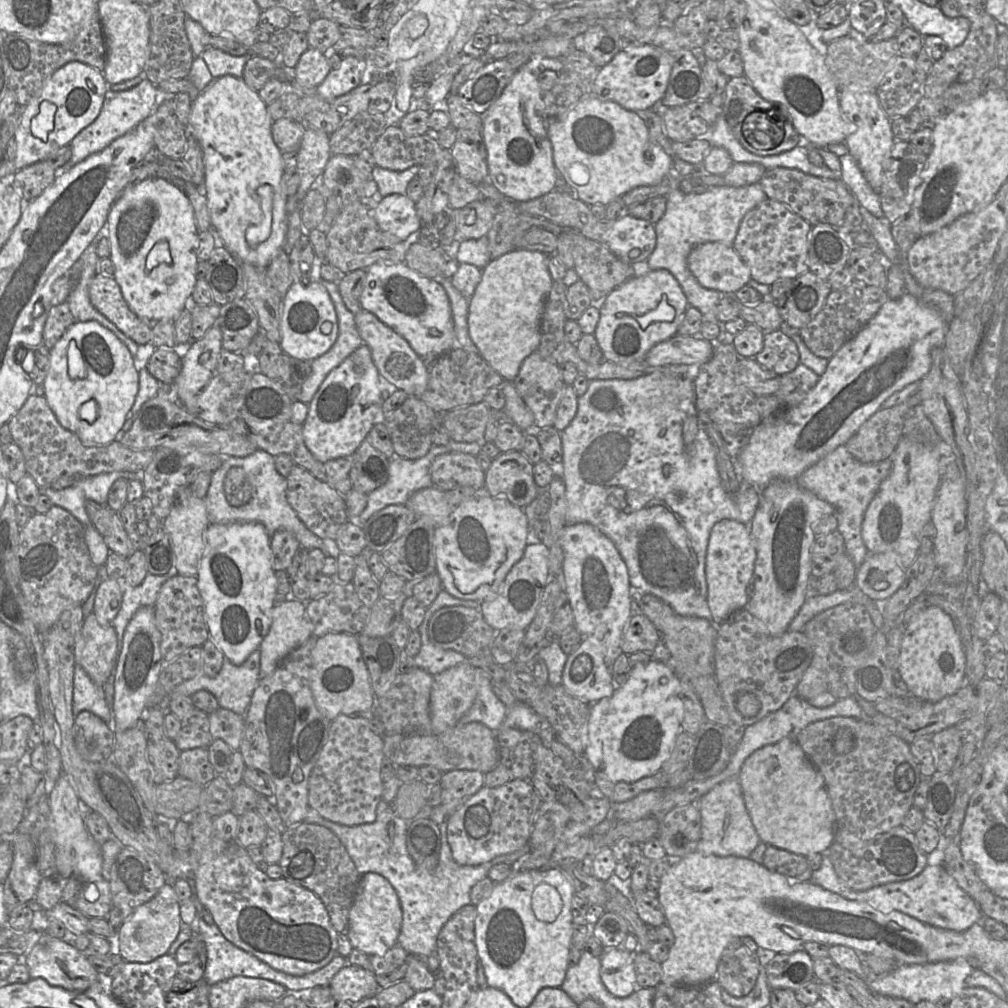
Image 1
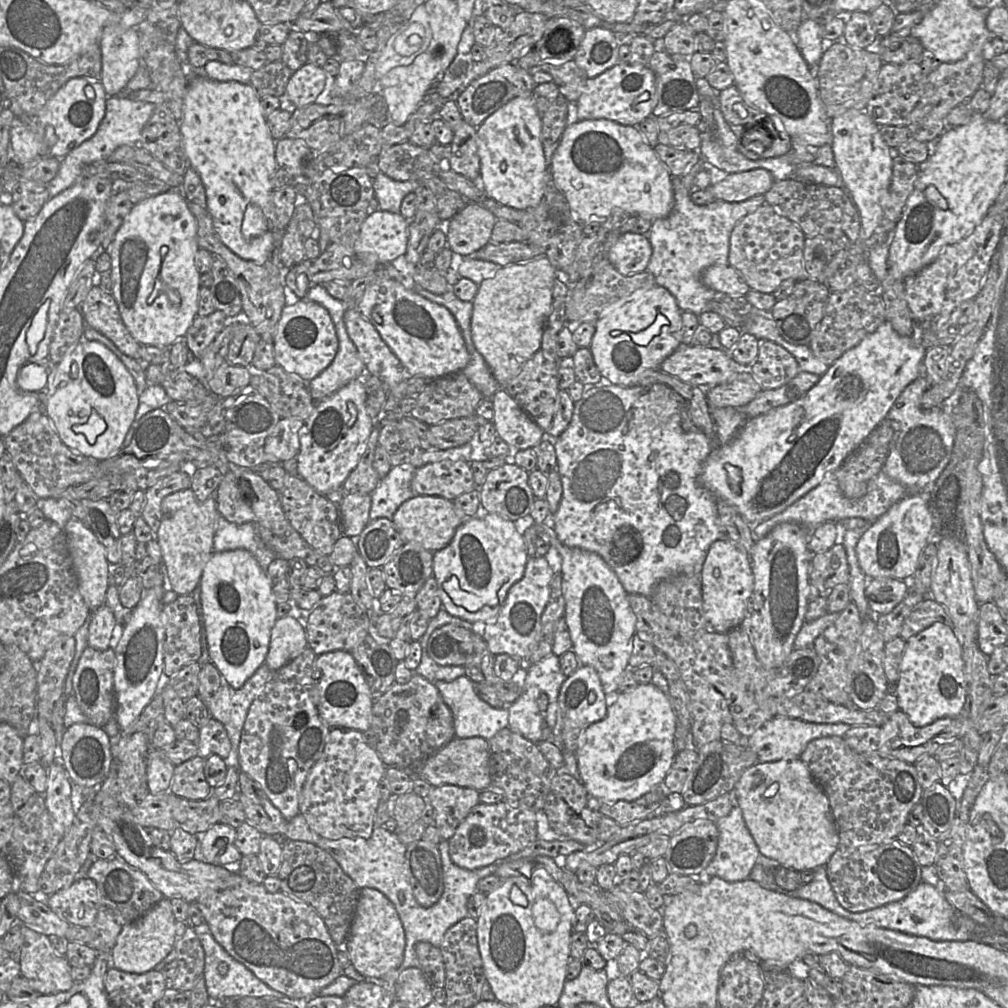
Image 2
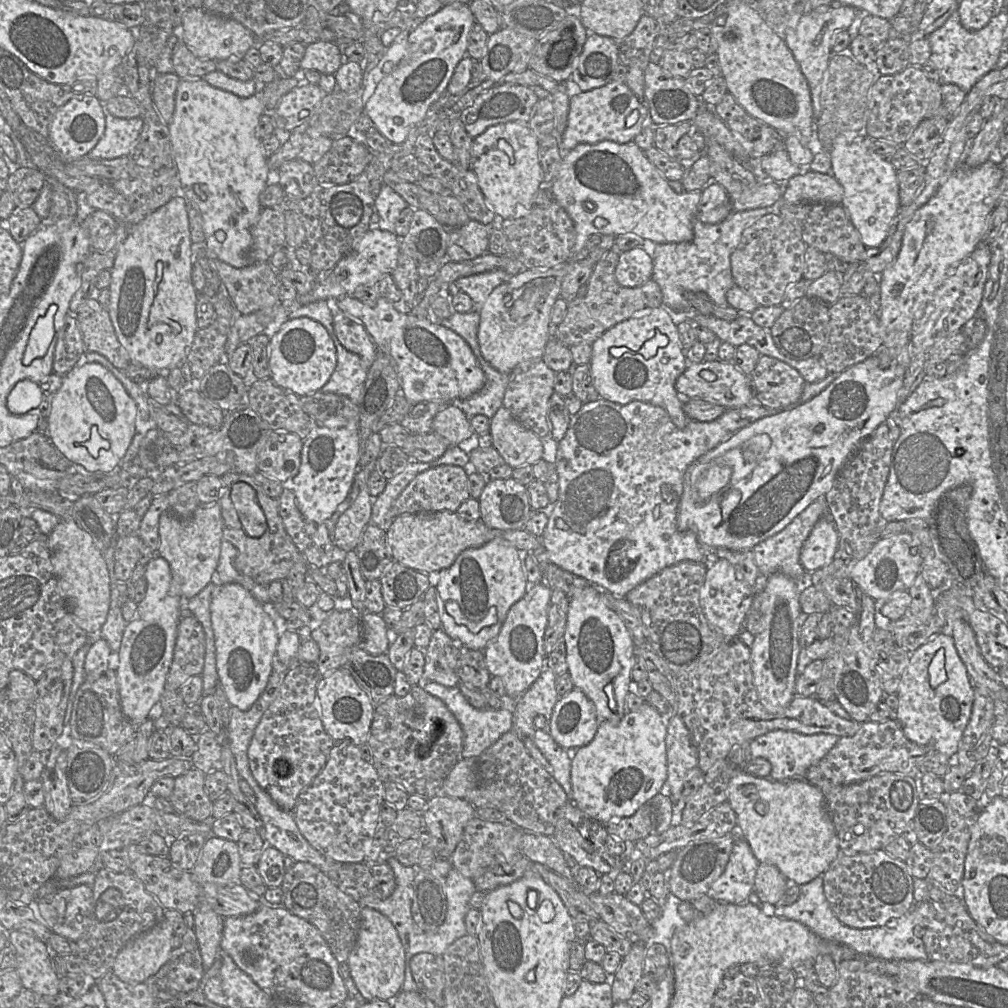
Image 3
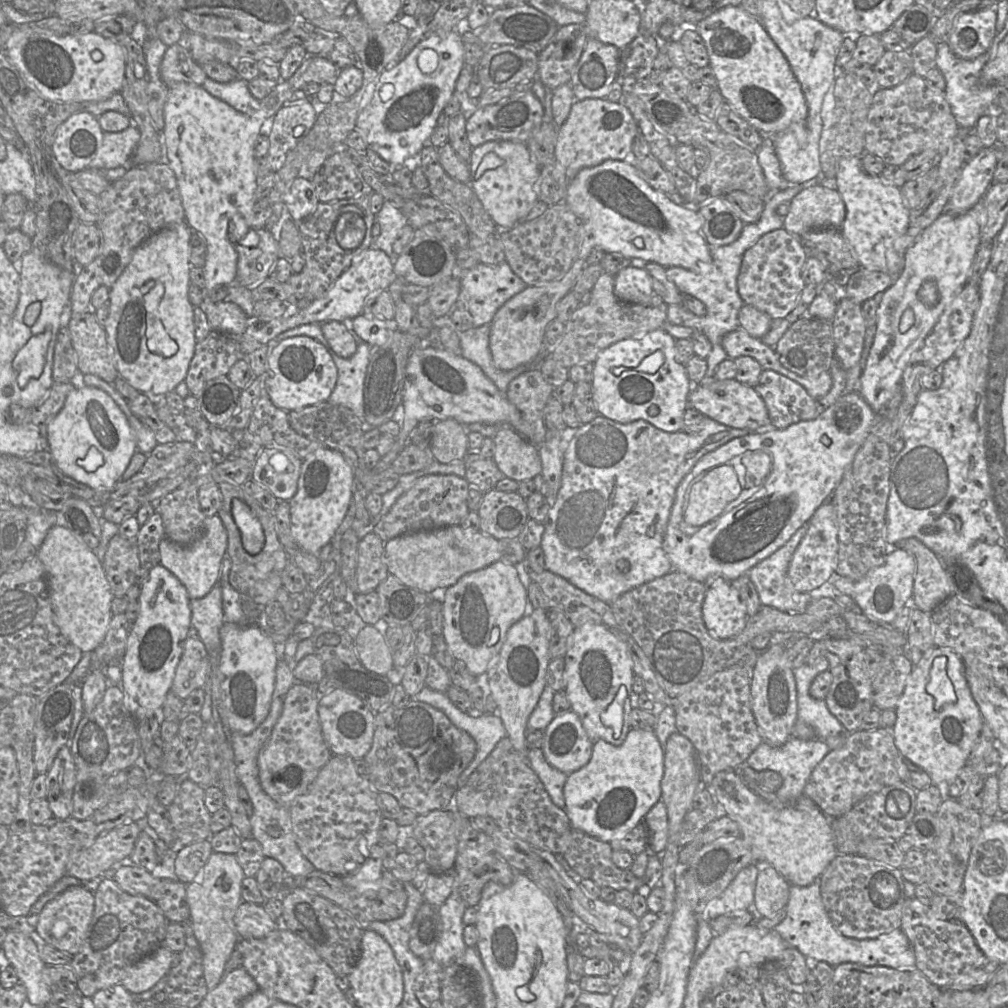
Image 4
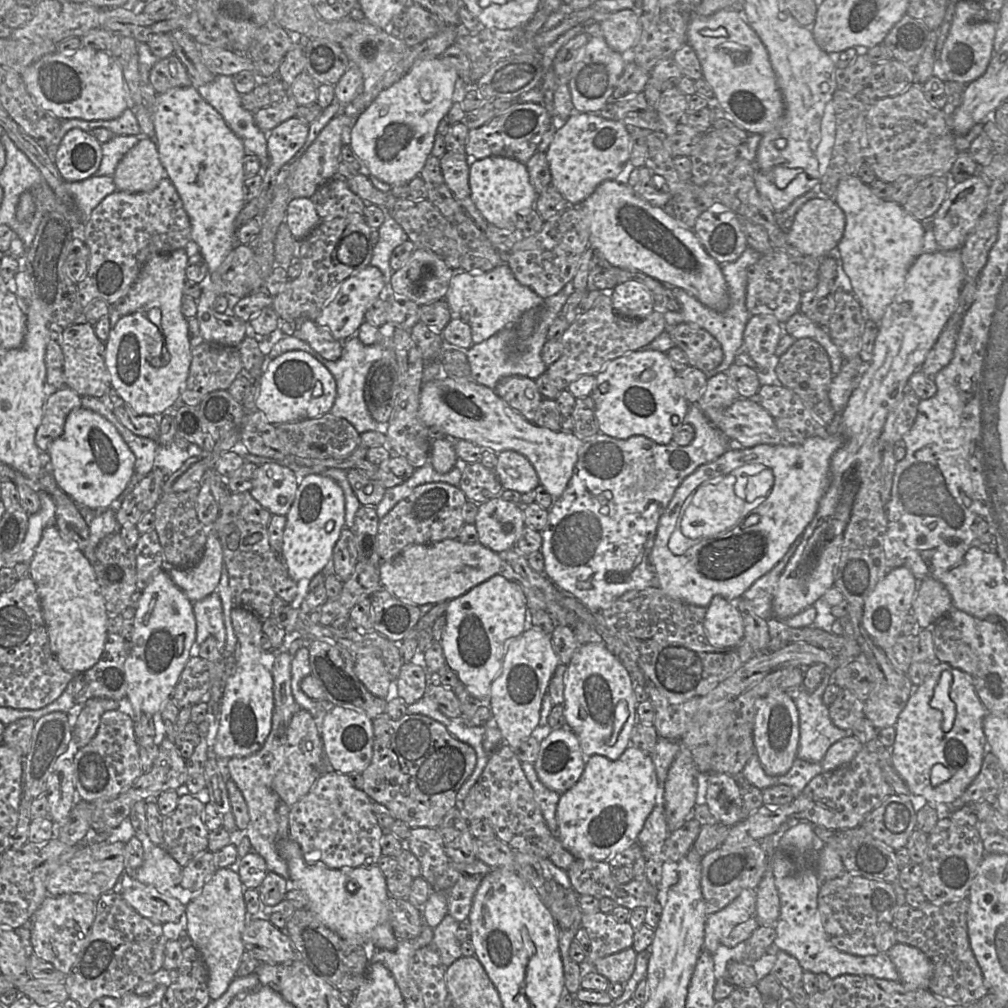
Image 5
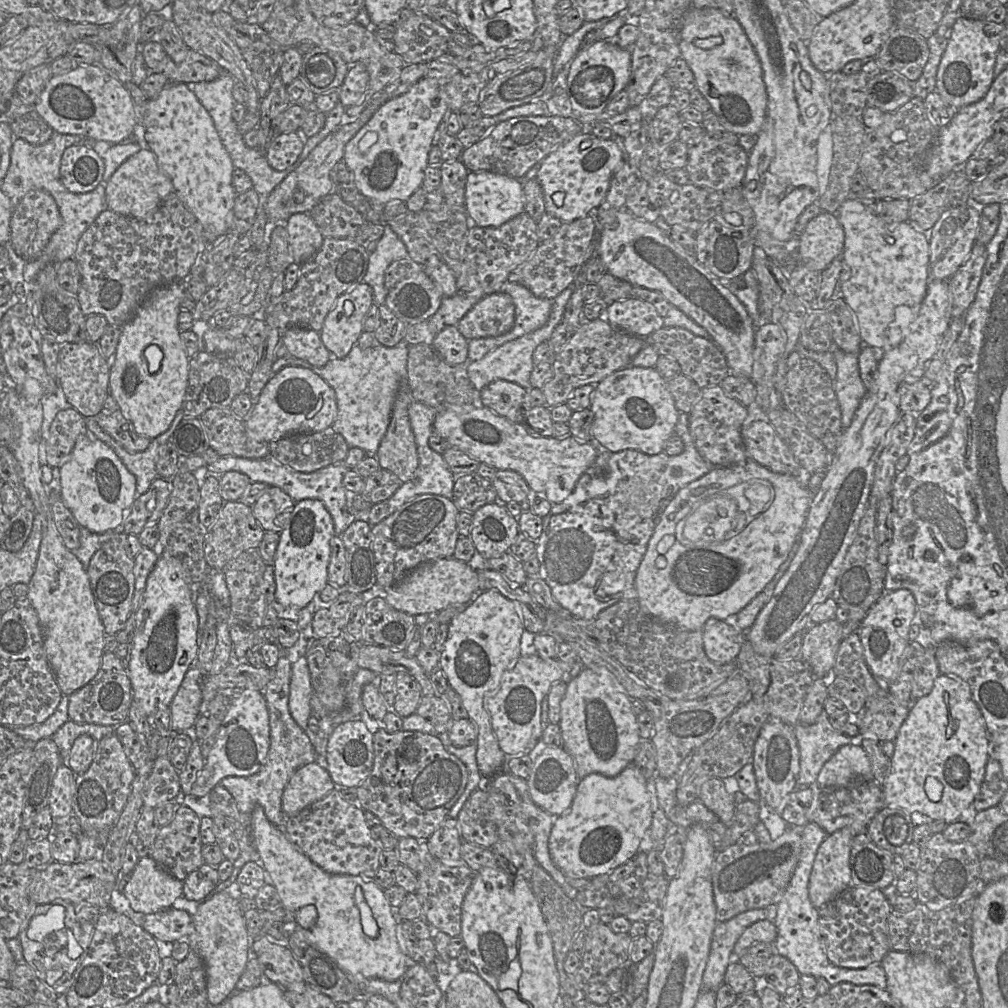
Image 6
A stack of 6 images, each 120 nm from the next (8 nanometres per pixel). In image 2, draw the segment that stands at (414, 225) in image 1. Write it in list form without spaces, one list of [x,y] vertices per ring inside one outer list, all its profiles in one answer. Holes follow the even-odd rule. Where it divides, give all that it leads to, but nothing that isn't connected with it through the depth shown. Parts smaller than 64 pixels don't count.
[[[377,210],[364,221],[354,244],[355,254],[370,265],[392,264],[406,254],[408,227],[401,213]]]

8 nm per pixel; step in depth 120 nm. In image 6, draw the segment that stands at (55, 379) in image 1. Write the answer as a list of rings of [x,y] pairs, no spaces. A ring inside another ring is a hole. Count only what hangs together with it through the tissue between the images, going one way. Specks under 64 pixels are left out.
[[[90,433],[80,436],[69,460],[60,470],[60,494],[80,527],[97,534],[115,530],[123,523],[136,497],[136,480],[114,450]]]

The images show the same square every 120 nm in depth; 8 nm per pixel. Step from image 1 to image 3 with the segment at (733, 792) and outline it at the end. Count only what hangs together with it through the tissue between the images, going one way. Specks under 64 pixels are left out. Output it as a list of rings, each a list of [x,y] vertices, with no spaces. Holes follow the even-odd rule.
[[[736,830],[729,861],[722,875],[711,885],[708,895],[719,903],[748,903],[759,864],[748,842]]]

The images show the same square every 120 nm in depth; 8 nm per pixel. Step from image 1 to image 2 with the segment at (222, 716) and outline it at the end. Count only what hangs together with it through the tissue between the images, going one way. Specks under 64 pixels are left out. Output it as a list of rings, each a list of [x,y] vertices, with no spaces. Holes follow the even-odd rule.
[[[215,718],[200,728],[198,741],[198,756],[207,759],[211,755],[218,755],[226,760],[230,755],[231,742],[222,723]]]

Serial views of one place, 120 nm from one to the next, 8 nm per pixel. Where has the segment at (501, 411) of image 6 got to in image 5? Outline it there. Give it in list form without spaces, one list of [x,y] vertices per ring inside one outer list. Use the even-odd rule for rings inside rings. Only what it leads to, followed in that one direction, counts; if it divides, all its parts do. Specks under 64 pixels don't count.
[[[522,376],[506,377],[498,382],[494,391],[526,420],[534,422],[542,400],[535,380]]]

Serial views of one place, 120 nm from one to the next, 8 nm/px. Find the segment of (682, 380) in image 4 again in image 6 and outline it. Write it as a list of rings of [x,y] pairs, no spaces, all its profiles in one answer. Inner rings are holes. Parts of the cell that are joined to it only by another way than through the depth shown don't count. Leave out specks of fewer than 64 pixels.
[[[627,366],[617,370],[594,386],[590,394],[592,437],[611,452],[638,450],[647,455],[664,451],[668,438],[675,433],[679,411],[667,382],[655,366]]]

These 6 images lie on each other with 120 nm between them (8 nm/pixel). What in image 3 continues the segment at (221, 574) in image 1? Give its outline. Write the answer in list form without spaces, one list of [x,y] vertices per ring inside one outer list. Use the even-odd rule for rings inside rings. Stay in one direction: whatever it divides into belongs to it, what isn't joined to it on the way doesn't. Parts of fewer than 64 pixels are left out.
[[[238,583],[217,585],[213,592],[210,612],[218,683],[231,706],[246,711],[261,696],[273,671],[279,640],[276,627],[265,607]]]

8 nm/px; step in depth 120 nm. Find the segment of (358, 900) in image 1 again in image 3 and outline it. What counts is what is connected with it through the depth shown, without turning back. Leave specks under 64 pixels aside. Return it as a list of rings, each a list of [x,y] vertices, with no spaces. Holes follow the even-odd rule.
[[[361,907],[357,940],[347,964],[363,1001],[393,1000],[402,991],[405,952],[395,927],[385,915],[370,907]]]

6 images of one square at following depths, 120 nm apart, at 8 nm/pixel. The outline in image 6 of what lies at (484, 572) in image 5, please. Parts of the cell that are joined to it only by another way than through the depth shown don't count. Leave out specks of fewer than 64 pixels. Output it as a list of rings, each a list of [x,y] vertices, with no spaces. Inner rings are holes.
[[[452,557],[413,570],[381,596],[395,609],[415,617],[419,614],[436,614],[453,604],[470,604],[478,593],[481,592],[477,570]]]

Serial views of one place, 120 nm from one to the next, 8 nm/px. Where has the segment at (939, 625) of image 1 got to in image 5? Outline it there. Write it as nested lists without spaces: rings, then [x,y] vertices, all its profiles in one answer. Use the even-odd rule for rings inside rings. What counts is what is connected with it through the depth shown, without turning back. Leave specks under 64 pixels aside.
[[[938,662],[926,680],[912,692],[896,722],[895,742],[891,748],[893,767],[912,795],[922,796],[935,807],[947,807],[958,799],[978,776],[988,742],[983,721],[987,714],[969,674],[948,663]]]

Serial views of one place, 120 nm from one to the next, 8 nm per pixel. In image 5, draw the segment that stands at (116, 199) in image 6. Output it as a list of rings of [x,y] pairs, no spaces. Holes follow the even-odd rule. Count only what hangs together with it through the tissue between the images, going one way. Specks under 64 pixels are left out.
[[[143,134],[141,140],[119,162],[113,180],[116,190],[140,193],[153,190],[165,177],[168,177],[167,172],[160,161],[155,140]]]

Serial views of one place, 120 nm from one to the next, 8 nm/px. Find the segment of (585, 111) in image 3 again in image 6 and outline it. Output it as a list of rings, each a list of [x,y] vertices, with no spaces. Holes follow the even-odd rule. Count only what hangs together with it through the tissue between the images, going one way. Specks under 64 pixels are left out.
[[[582,131],[548,154],[538,165],[536,174],[544,193],[545,212],[562,223],[593,214],[605,198],[612,176],[624,162],[619,140],[600,139]]]

